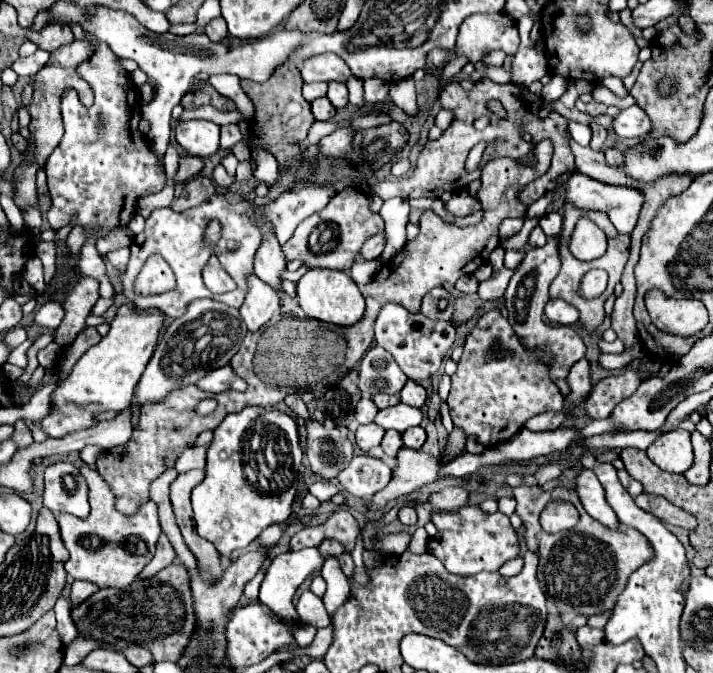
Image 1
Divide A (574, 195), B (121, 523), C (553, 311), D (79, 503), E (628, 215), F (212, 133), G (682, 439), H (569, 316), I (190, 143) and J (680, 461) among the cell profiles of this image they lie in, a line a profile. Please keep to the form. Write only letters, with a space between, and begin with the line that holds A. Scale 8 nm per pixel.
A E
B
C H
D
F I
G J

